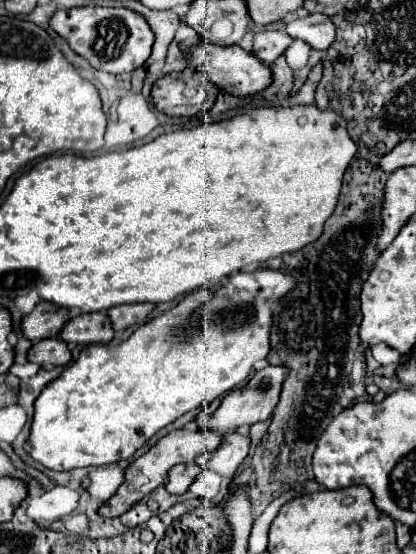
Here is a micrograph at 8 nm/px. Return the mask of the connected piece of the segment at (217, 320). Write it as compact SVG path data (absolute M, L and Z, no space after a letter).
M262 268L262 270L256 270L256 272L236 272L232 274L230 278L230 284L228 286L222 286L218 290L214 290L210 296L208 296L208 304L206 304L206 290L198 290L198 292L192 292L188 294L178 306L170 308L168 312L152 318L150 322L138 326L138 330L124 342L120 344L90 344L86 346L78 360L74 364L70 364L62 374L60 378L56 378L52 384L48 384L42 394L38 396L36 404L34 404L34 422L32 422L32 428L30 428L30 446L32 446L32 452L30 456L34 460L38 460L40 464L44 464L46 468L52 468L52 470L72 470L72 468L82 468L82 466L102 466L102 464L112 464L112 462L120 462L120 460L126 460L130 458L138 448L142 448L160 428L172 424L176 418L180 418L182 414L194 410L194 408L200 408L200 406L206 406L208 402L220 398L222 394L230 392L232 388L240 386L246 382L248 374L252 372L254 368L254 362L256 360L264 360L270 352L270 328L272 328L272 304L276 304L276 300L284 298L290 290L294 290L296 286L296 278L292 274L284 274L280 270L270 270L270 268Z

